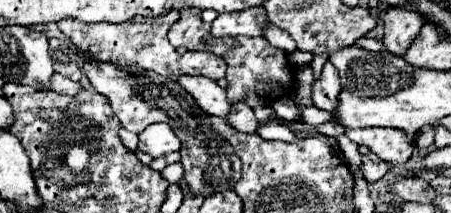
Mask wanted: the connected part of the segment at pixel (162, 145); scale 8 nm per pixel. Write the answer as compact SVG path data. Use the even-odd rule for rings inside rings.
M152 123L138 137L140 137L138 149L152 157L162 157L170 151L180 149L180 141L174 135L172 127L168 127L168 123Z

